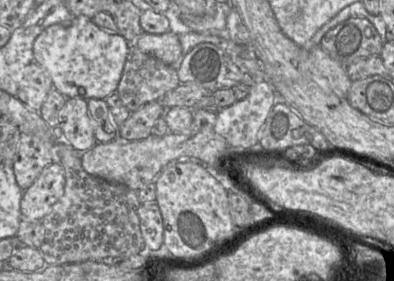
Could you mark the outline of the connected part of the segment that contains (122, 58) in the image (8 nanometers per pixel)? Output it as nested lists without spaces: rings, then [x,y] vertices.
[[[85,16],[74,17],[71,21],[47,27],[33,45],[34,61],[51,77],[53,87],[67,99],[103,99],[116,93],[131,44],[120,34],[113,34],[98,27]]]

